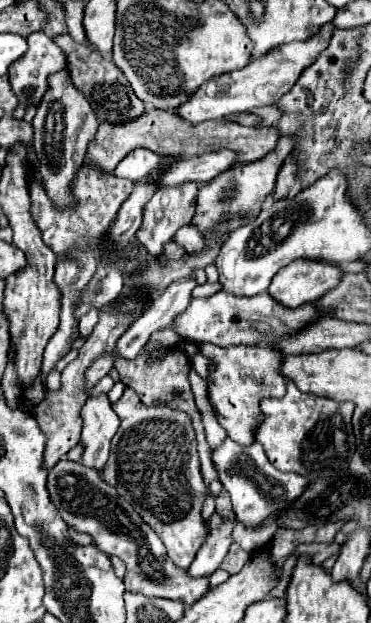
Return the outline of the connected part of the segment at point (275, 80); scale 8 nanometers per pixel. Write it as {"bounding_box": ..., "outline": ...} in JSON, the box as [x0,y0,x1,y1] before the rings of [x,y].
{"bounding_box":[174,28,330,124],"outline":[[[322,28],[316,36],[312,36],[312,40],[282,44],[282,46],[270,50],[266,56],[252,60],[242,70],[214,76],[206,84],[202,84],[194,92],[194,96],[186,104],[176,108],[174,112],[190,124],[200,124],[206,120],[220,120],[220,118],[234,114],[234,112],[246,112],[256,106],[274,104],[278,98],[282,98],[286,92],[290,92],[294,82],[302,74],[302,70],[306,66],[310,66],[314,62],[314,58],[318,56],[318,52],[322,52],[326,48],[328,38],[330,38],[330,32],[326,28]]]}

